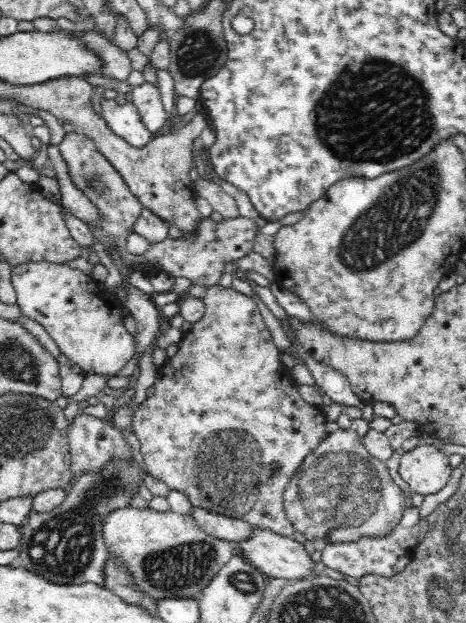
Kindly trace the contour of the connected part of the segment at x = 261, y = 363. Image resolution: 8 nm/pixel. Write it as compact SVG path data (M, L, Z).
M216 284L208 287L202 300L205 303L203 318L193 323L191 329L183 334L183 338L178 343L176 354L168 357L167 361L157 370L157 380L154 383L155 391L152 397L147 397L133 411L131 423L132 429L134 429L133 441L140 444L140 453L144 458L148 473L166 483L170 490L176 490L188 496L188 500L194 508L234 517L255 527L272 530L278 535L292 538L295 529L286 516L283 493L286 485L297 473L305 458L311 451L316 450L320 443L323 443L324 437L328 435L328 432L326 432L326 415L322 408L305 400L300 395L298 385L292 379L289 370L280 361L281 351L274 345L272 335L264 324L254 298L250 298L248 295L234 290L234 288L226 288Z

